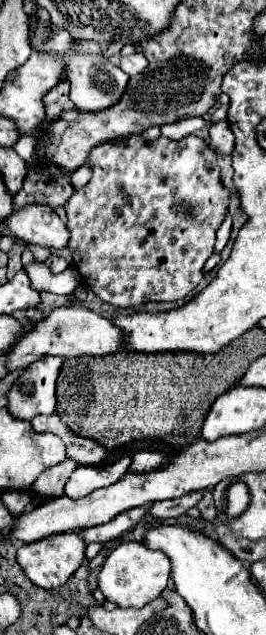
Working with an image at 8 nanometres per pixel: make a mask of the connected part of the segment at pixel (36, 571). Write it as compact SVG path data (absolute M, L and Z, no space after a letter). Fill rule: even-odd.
M78 533L52 535L52 539L40 539L40 543L22 545L16 551L16 561L20 563L22 571L34 585L42 589L56 589L66 583L66 579L76 571L76 567L80 567L80 563L84 561L84 549L86 545L78 537Z

